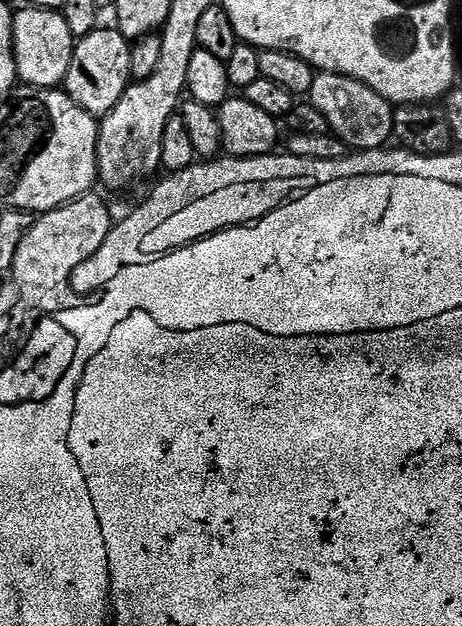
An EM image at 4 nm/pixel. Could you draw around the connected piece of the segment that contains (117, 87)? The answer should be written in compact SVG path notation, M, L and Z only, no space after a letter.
M101 26L95 28L90 34L79 37L72 49L70 70L66 74L62 85L82 110L91 116L102 118L107 112L112 112L127 90L132 75L130 74L130 50L132 44L114 26Z

